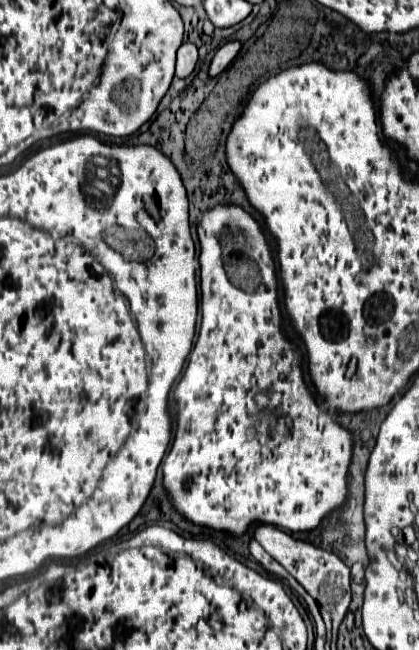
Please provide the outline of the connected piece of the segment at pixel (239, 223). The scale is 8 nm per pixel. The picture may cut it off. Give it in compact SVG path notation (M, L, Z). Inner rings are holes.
M216 205L200 217L198 239L202 241L202 327L188 367L174 389L178 415L174 439L162 465L164 487L174 507L196 525L232 535L246 533L252 523L310 531L346 503L352 435L320 409L304 385L304 354L295 341L284 337L280 327L285 320L278 307L277 264L262 225L238 205ZM208 325L224 327L214 345L208 345Z

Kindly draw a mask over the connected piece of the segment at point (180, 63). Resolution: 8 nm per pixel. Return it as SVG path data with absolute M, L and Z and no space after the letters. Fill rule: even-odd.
M182 43L176 55L176 77L188 77L198 61L198 49L192 43Z

